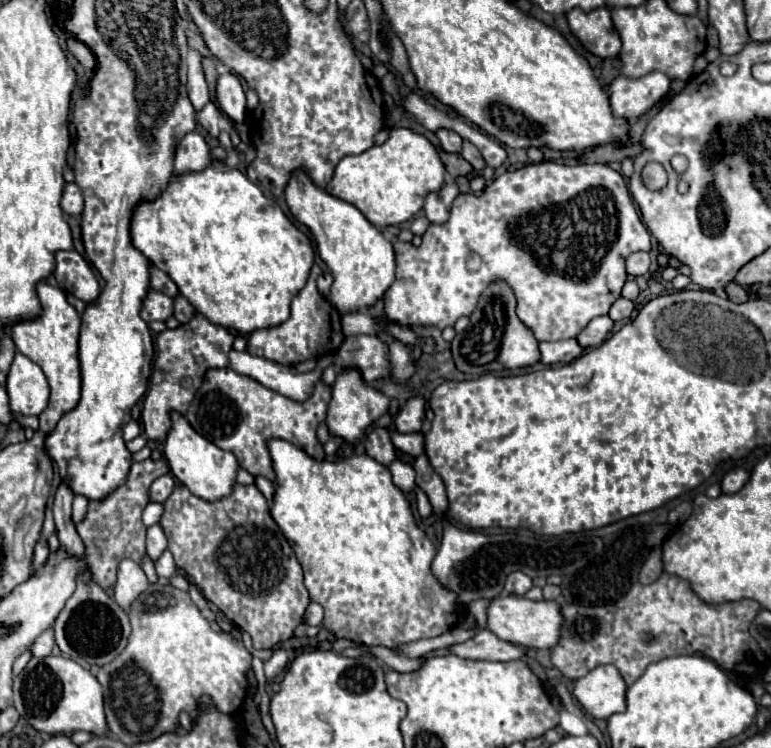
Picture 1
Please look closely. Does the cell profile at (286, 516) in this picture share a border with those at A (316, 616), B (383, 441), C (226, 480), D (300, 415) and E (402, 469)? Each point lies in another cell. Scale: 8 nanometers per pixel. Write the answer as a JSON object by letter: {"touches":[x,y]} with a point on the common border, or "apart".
{"A":{"touches":[322,608]},"B":{"touches":[375,460]},"C":"apart","D":{"touches":[292,444]},"E":{"touches":[395,484]}}

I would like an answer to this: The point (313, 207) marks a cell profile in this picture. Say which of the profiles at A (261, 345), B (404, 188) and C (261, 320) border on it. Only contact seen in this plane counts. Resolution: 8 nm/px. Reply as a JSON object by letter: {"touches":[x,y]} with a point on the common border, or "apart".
{"A":{"touches":[333,306]},"B":{"touches":[354,206]},"C":{"touches":[311,239]}}

